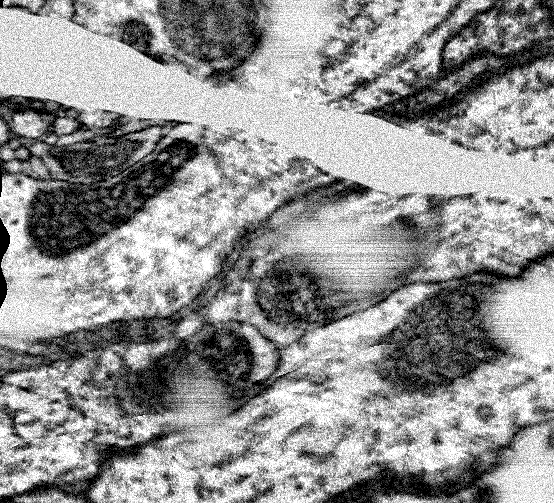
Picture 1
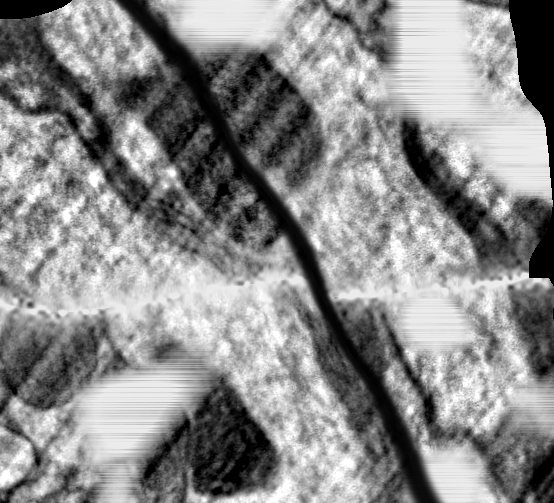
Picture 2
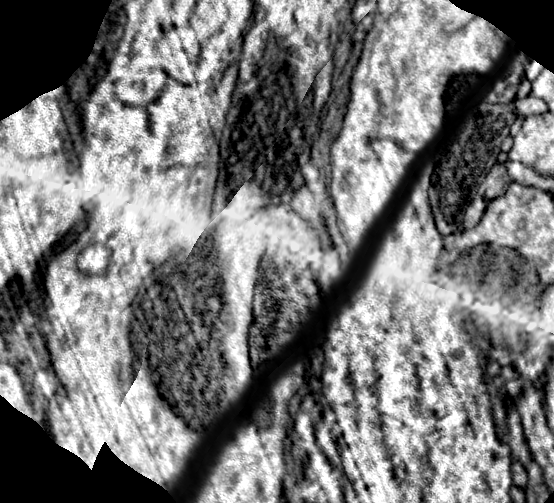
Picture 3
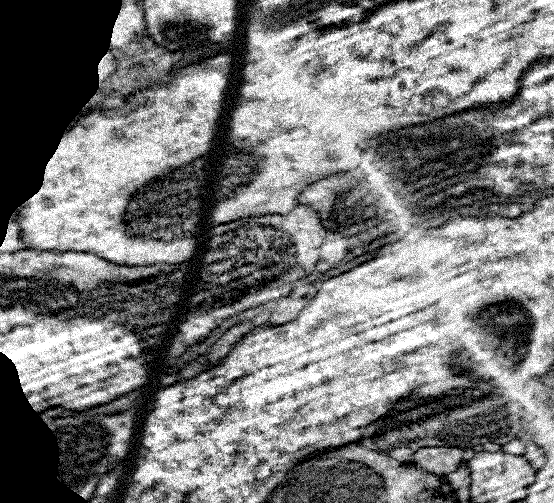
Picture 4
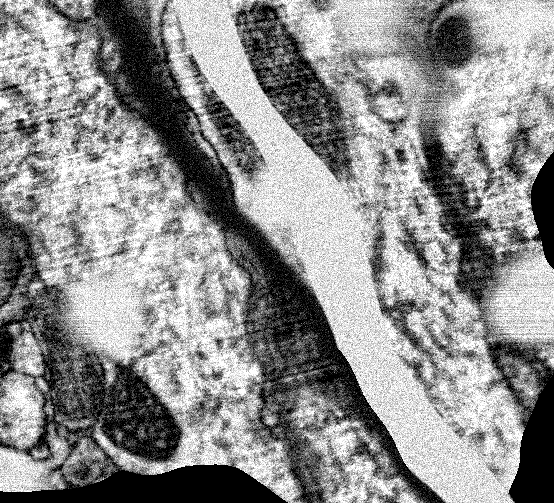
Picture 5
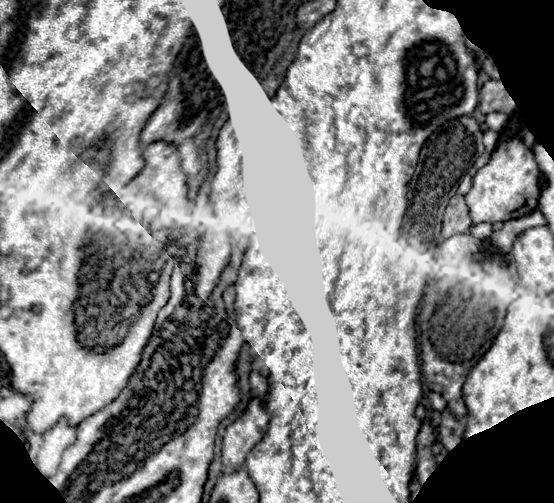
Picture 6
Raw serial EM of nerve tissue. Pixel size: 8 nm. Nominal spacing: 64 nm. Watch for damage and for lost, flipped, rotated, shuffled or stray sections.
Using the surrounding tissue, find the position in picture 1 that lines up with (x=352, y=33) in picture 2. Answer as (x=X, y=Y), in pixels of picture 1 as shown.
(x=496, y=444)

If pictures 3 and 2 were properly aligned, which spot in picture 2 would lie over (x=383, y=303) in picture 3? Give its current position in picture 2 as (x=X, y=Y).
(x=110, y=256)

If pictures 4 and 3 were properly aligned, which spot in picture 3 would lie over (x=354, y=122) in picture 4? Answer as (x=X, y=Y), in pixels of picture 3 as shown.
(x=202, y=139)

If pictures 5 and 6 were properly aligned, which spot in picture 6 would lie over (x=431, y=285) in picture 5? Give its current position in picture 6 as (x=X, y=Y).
(x=92, y=0)

